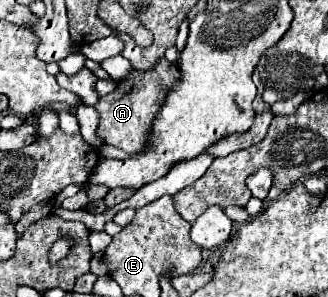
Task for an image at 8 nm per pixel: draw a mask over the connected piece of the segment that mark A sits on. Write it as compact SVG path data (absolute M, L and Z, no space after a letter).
M164 57L158 59L154 69L150 71L130 69L130 73L122 81L118 81L116 89L110 95L100 97L100 101L94 105L100 115L98 137L102 139L102 143L118 147L128 155L136 155L136 151L140 153L142 147L146 145L146 137L148 137L146 133L152 129L152 119L158 115L164 103L168 91L166 87L172 87L172 83L178 81L178 75L180 75L178 67L166 61Z

